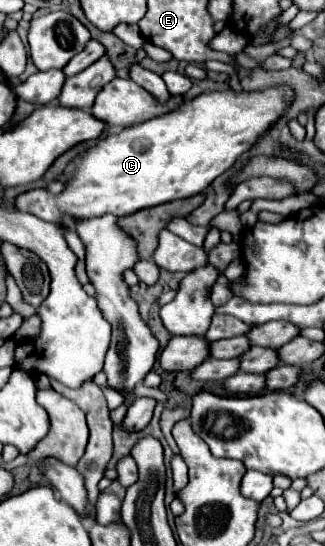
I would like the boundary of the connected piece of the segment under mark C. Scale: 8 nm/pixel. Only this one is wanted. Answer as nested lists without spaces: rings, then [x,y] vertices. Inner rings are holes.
[[[276,85],[276,87],[262,89],[262,91],[236,93],[228,89],[228,91],[202,93],[160,117],[152,117],[144,123],[126,127],[122,133],[110,135],[108,139],[100,141],[96,147],[88,149],[78,161],[72,163],[74,171],[66,175],[64,189],[58,195],[52,195],[46,189],[34,189],[34,191],[18,195],[16,207],[44,221],[62,225],[64,217],[88,219],[88,217],[100,217],[106,213],[124,217],[144,207],[160,205],[164,201],[186,199],[186,197],[198,195],[216,177],[226,173],[238,161],[242,153],[250,151],[256,145],[256,141],[288,111],[294,99],[296,99],[296,93],[290,85]]]

